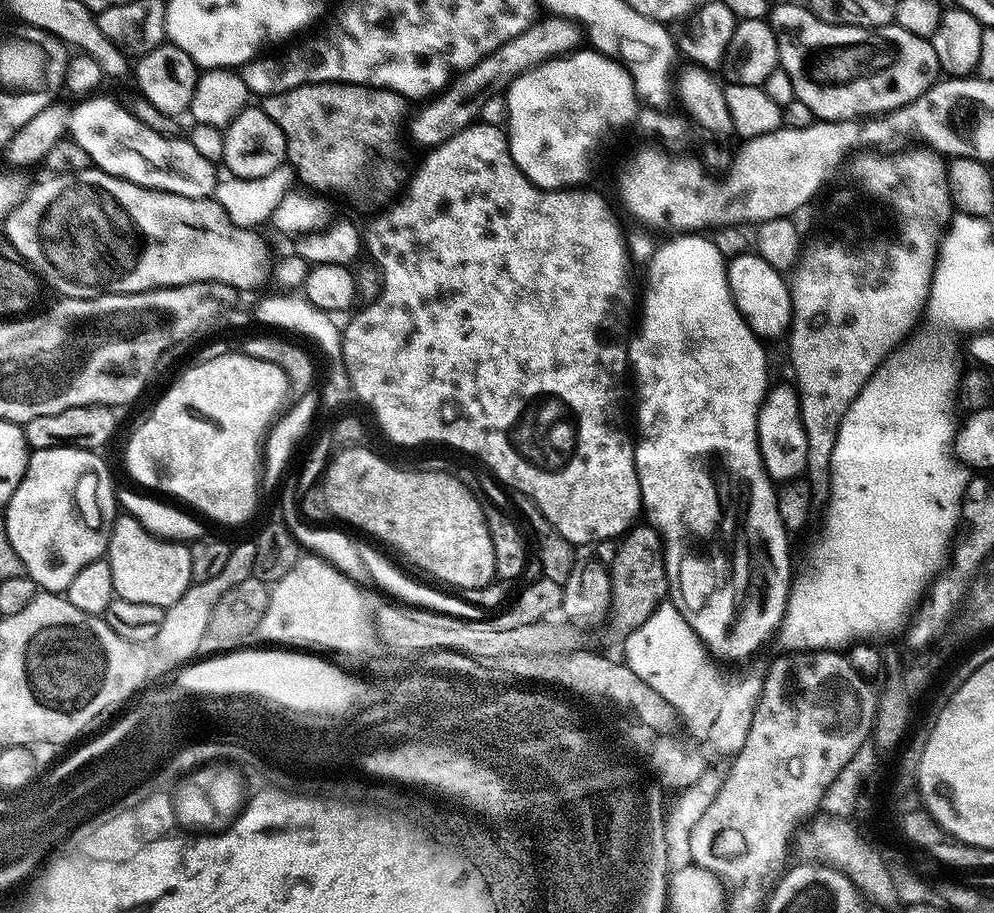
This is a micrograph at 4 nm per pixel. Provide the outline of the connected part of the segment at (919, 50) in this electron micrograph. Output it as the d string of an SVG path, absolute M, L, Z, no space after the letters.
M780 4L771 9L770 23L776 29L780 51L779 67L790 74L796 99L810 106L813 117L822 120L860 120L895 112L914 102L930 86L941 79L940 59L934 54L931 39L910 34L894 22L880 28L858 28L854 25L832 25L820 21L807 7L800 4Z

